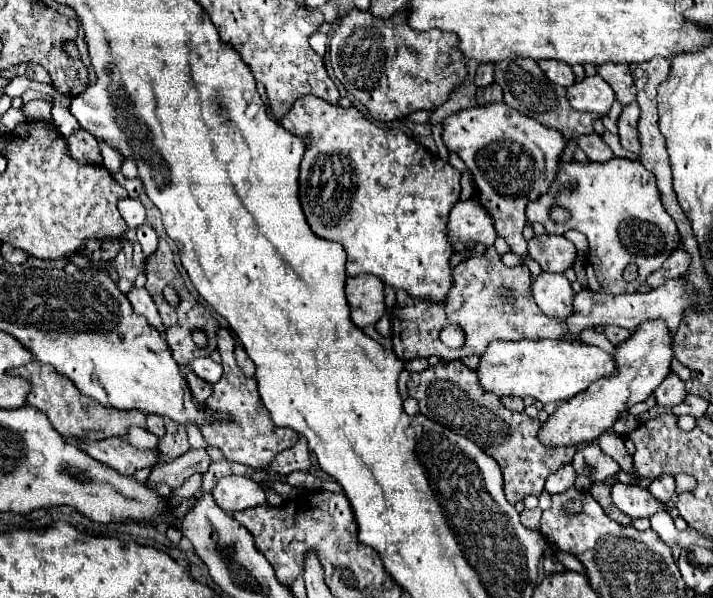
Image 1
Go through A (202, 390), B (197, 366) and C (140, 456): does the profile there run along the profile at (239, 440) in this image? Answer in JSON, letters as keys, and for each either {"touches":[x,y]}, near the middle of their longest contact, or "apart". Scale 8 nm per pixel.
{"A":{"touches":[211,394]},"B":{"touches":[221,375]},"C":"apart"}

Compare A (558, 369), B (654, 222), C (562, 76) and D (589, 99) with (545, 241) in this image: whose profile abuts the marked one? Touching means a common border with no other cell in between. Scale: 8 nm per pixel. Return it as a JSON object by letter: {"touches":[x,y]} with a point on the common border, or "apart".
{"A":"apart","B":{"touches":[555,234]},"C":"apart","D":"apart"}

